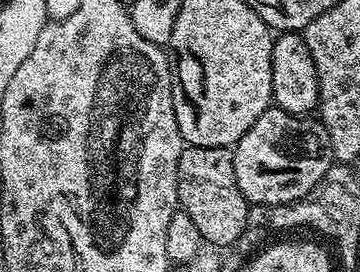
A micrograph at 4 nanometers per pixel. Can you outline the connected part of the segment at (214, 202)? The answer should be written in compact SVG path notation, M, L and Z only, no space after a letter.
M190 145L181 152L179 171L177 172L177 200L179 209L191 217L198 228L202 242L213 245L233 245L245 231L250 228L248 211L250 202L245 200L243 191L239 191L239 183L235 179L235 163L229 149L219 147L199 147Z

